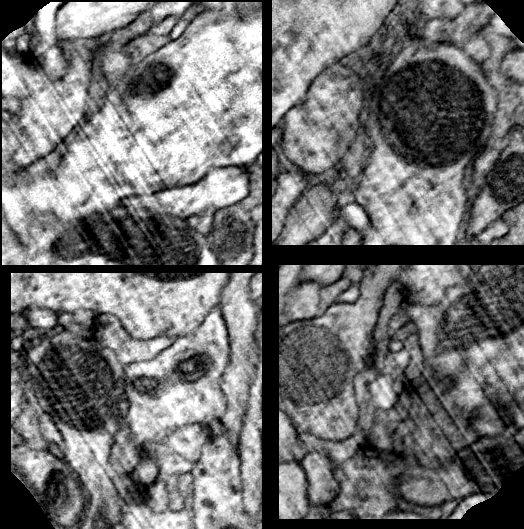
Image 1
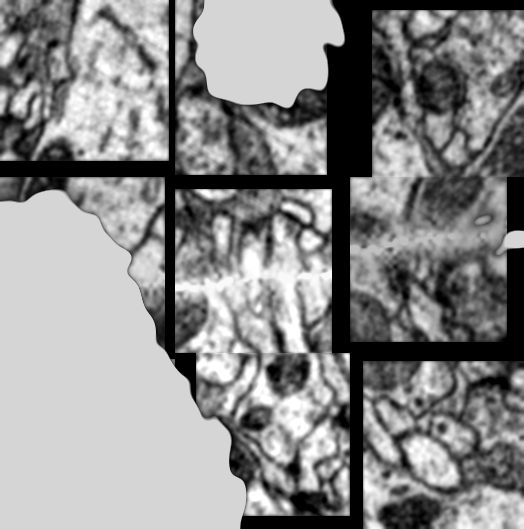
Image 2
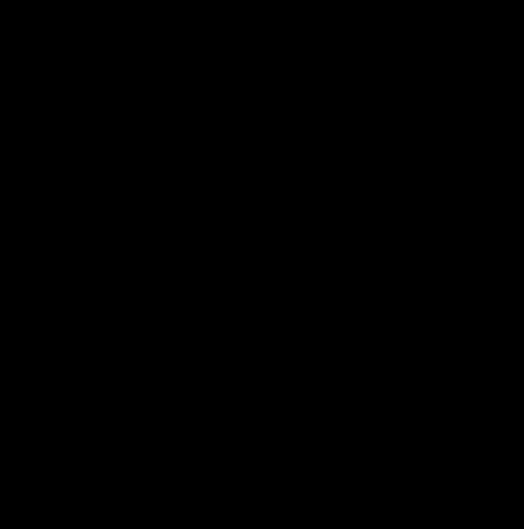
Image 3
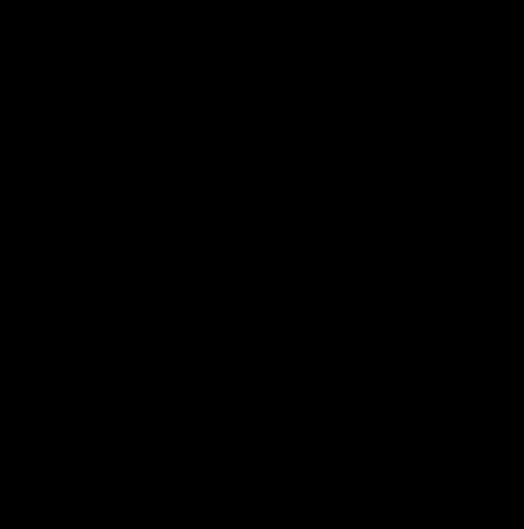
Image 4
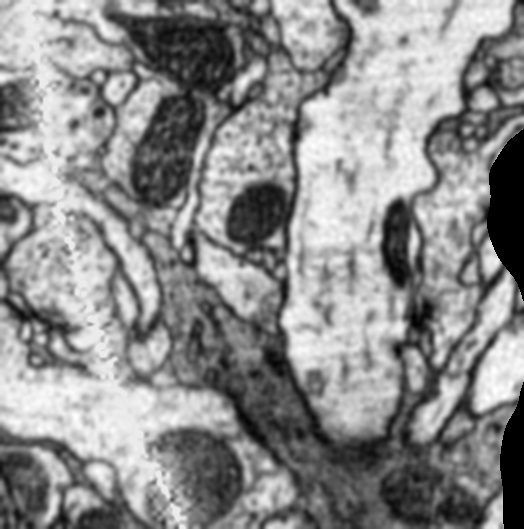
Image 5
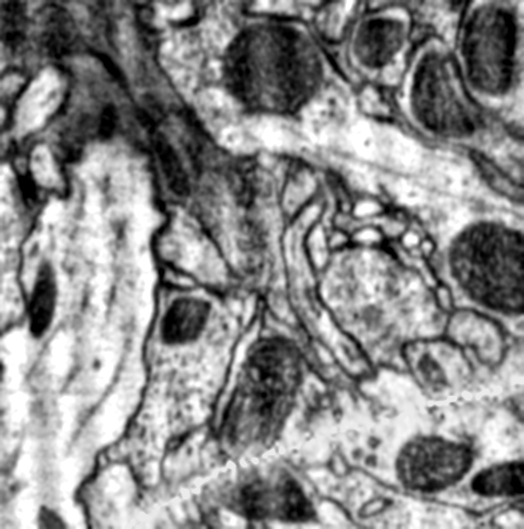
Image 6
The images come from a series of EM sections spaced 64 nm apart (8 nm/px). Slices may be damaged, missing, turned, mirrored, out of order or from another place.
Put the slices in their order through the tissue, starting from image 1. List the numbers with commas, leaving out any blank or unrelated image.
1, 2, 5, 6

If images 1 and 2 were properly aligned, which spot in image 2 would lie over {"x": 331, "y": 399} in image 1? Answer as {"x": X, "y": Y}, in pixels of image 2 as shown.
{"x": 420, "y": 365}

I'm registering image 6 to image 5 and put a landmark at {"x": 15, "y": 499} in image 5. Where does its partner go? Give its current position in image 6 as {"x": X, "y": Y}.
{"x": 453, "y": 82}

